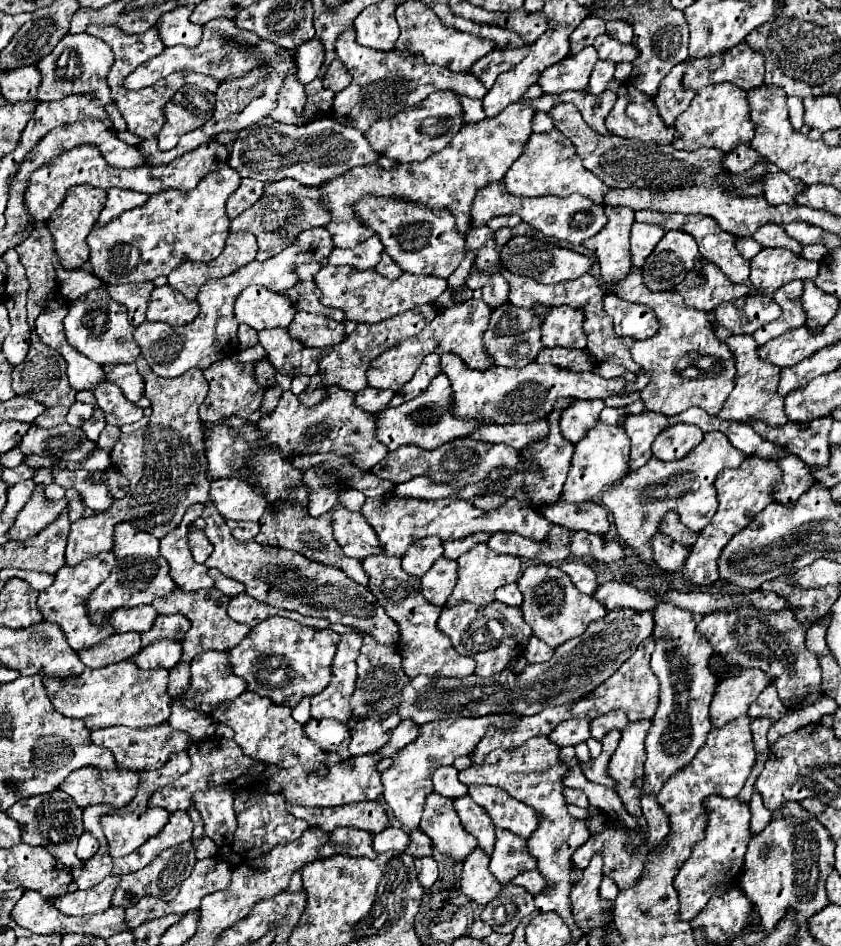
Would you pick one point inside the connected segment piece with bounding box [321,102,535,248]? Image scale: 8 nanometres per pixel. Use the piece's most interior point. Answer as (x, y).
(480, 153)

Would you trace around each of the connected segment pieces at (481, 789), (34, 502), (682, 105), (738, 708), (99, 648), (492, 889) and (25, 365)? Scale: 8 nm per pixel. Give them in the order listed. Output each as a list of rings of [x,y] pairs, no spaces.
[[[471,784],[469,796],[473,798],[473,802],[477,802],[487,810],[487,814],[491,816],[497,828],[511,830],[513,834],[525,840],[531,838],[533,830],[537,830],[537,822],[539,822],[537,810],[525,806],[523,802],[517,802],[505,790],[489,784],[485,786]]]
[[[37,484],[33,498],[25,504],[25,508],[17,514],[7,538],[11,542],[23,542],[25,538],[31,538],[33,534],[37,534],[39,530],[43,530],[49,522],[53,522],[53,518],[57,518],[61,514],[61,510],[67,506],[67,500],[57,500],[57,502],[49,502],[49,498],[45,498],[45,484]]]
[[[691,60],[681,62],[681,66],[673,66],[673,70],[661,80],[659,92],[653,96],[653,104],[659,108],[659,114],[665,124],[673,124],[675,118],[689,108],[693,100],[693,90],[685,90],[681,76],[689,68]]]
[[[757,668],[741,670],[729,678],[723,678],[709,708],[711,726],[725,726],[735,718],[745,716],[749,706],[767,684],[771,684],[771,676],[763,674]]]
[[[125,632],[125,634],[113,634],[105,642],[91,646],[89,650],[79,650],[77,656],[81,656],[81,662],[87,668],[101,668],[131,658],[139,650],[141,650],[139,634]]]
[[[475,848],[475,852],[463,864],[461,892],[477,904],[487,904],[497,896],[499,888],[501,884],[489,872],[489,854],[483,854],[481,848]]]
[[[35,330],[31,332],[31,348],[29,348],[29,354],[27,358],[13,368],[13,390],[19,394],[19,396],[27,396],[27,398],[33,398],[37,402],[41,402],[43,406],[51,408],[51,406],[71,406],[75,402],[75,394],[77,390],[73,390],[67,382],[67,374],[65,374],[65,360],[61,354],[57,354],[57,350],[49,348],[47,344],[41,342],[41,338],[35,334]]]

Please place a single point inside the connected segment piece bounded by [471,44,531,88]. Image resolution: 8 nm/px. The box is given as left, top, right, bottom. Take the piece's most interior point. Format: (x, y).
(487, 69)

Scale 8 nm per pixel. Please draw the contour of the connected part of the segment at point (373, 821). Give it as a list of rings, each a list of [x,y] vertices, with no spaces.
[[[355,802],[335,808],[305,808],[289,804],[287,810],[293,816],[305,820],[309,826],[321,826],[323,830],[333,830],[337,826],[355,826],[377,834],[389,826],[389,818],[383,806],[377,802]]]

